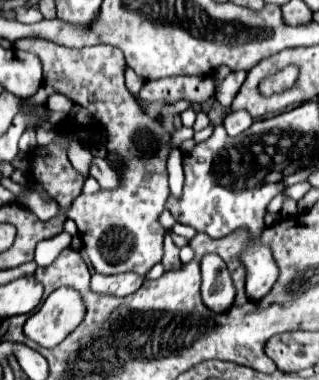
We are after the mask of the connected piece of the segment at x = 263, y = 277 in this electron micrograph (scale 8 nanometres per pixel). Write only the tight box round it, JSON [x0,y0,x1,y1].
[243,248,277,300]

